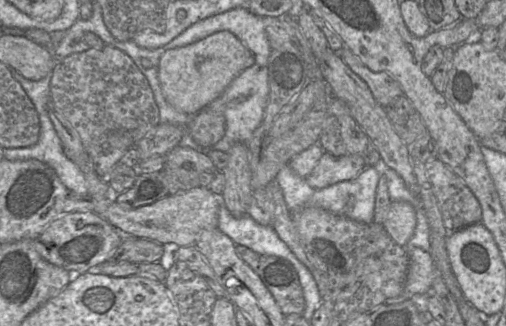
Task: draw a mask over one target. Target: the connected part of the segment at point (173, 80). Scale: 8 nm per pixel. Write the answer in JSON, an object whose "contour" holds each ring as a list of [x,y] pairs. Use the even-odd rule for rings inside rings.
{"contour":[[[226,30],[218,31],[199,41],[163,53],[158,65],[161,91],[165,100],[177,111],[195,114],[218,98],[228,85],[253,63],[253,55],[233,33]]]}

